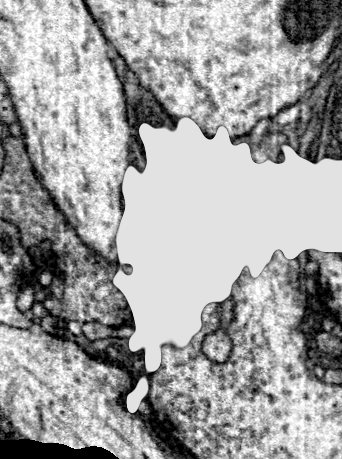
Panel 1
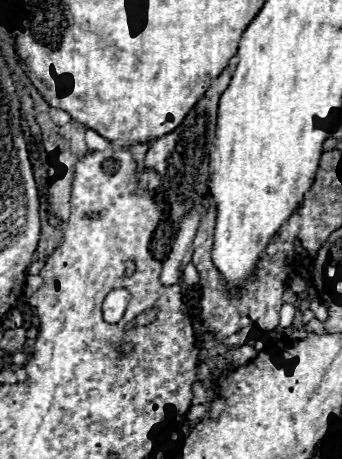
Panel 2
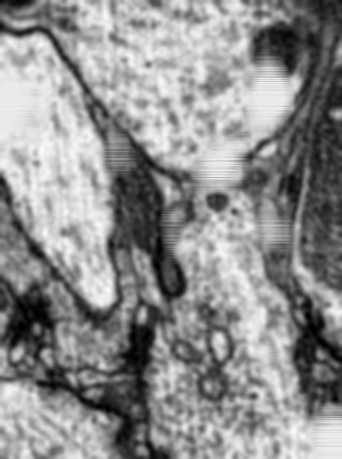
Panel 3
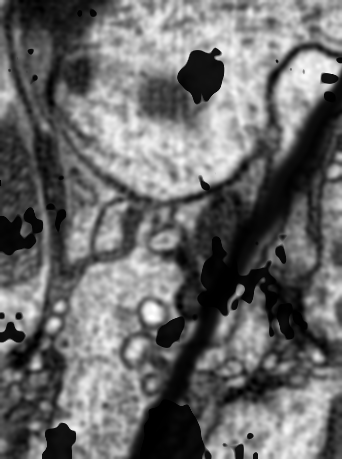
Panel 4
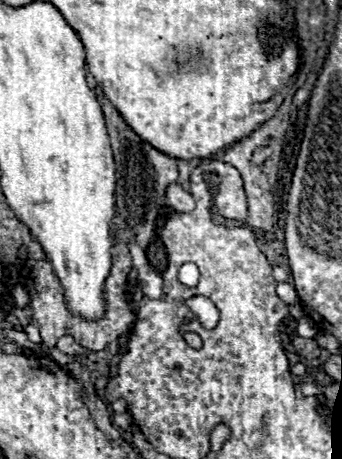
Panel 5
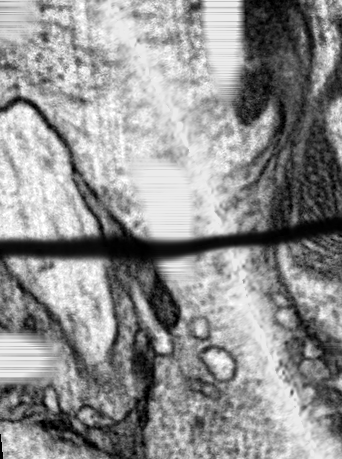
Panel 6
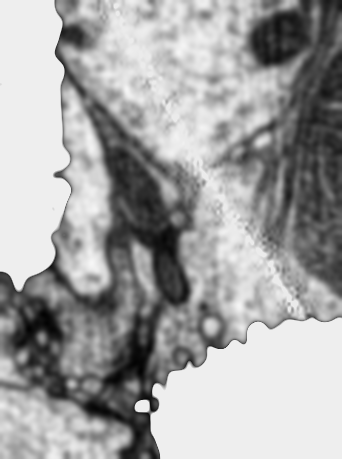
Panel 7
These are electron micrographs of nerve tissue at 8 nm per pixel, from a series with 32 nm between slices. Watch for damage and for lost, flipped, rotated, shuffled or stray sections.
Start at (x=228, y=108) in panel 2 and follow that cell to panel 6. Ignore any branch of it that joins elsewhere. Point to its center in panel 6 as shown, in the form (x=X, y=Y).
(x=17, y=180)

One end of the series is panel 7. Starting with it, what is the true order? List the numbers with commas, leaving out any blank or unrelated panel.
7, 1, 3, 2, 6, 5, 4

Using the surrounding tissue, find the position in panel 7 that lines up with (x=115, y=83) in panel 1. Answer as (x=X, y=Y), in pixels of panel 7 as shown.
(x=97, y=138)

